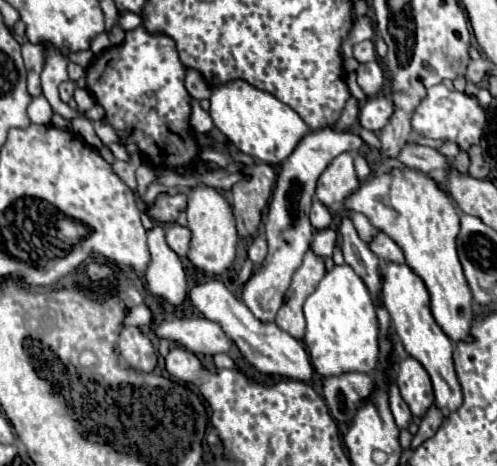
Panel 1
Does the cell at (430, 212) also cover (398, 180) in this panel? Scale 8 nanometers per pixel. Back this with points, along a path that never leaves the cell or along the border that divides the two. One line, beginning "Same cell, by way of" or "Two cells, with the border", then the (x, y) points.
Same cell, by way of (420, 212)

